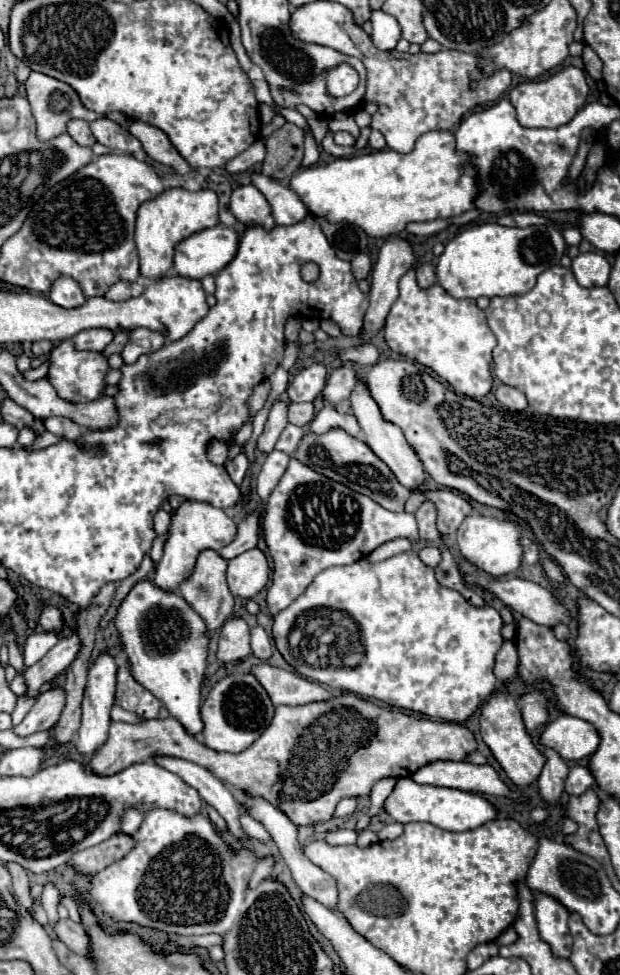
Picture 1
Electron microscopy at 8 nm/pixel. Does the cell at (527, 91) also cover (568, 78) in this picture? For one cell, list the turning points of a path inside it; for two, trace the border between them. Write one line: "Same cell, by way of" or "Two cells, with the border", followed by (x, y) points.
Same cell, by way of (548, 85)

